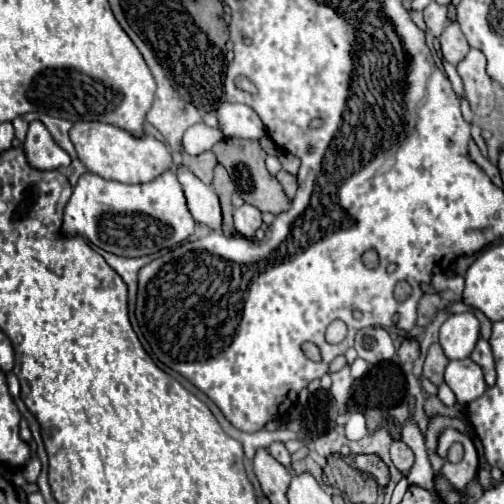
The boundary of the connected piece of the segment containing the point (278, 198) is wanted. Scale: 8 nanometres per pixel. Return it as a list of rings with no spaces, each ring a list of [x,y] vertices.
[[[236,138],[222,140],[220,144],[216,144],[212,148],[212,152],[224,168],[232,168],[232,178],[236,180],[244,202],[256,206],[260,212],[270,212],[270,214],[280,214],[290,208],[290,200],[288,200],[282,184],[264,166],[266,152],[262,150],[258,140],[236,140]]]

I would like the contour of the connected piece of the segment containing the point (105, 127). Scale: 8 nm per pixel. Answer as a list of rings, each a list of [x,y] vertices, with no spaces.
[[[76,122],[74,128],[70,130],[70,138],[76,146],[78,158],[82,160],[82,164],[106,178],[106,180],[116,180],[116,182],[124,182],[124,184],[146,184],[148,180],[156,180],[156,176],[160,176],[160,172],[170,170],[172,166],[172,154],[166,148],[164,142],[152,138],[152,136],[136,136],[128,130],[116,128],[112,124],[104,124],[104,122]]]

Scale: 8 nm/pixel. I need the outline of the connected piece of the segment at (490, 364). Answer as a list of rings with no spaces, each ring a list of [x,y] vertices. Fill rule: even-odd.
[[[480,338],[474,352],[470,354],[470,358],[482,366],[484,376],[486,376],[486,384],[492,388],[496,384],[496,372],[494,372],[494,360],[492,360],[492,348],[488,344],[488,340]]]

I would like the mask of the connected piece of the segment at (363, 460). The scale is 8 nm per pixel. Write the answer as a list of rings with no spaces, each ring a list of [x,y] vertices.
[[[342,446],[340,454],[350,456],[352,464],[360,472],[366,472],[366,474],[374,476],[374,480],[376,480],[378,486],[382,486],[382,488],[388,486],[388,482],[390,482],[390,468],[388,468],[388,464],[378,454],[352,454],[348,446]]]

